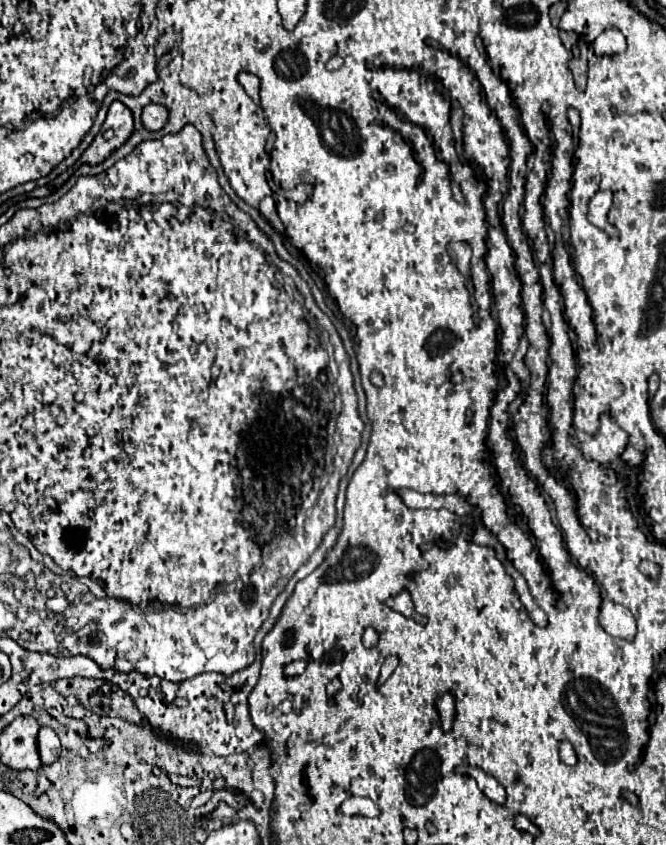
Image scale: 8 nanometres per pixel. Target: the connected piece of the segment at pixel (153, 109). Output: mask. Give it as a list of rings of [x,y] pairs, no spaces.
[[[147,105],[143,109],[143,125],[149,131],[159,131],[167,123],[167,109],[163,105]]]

